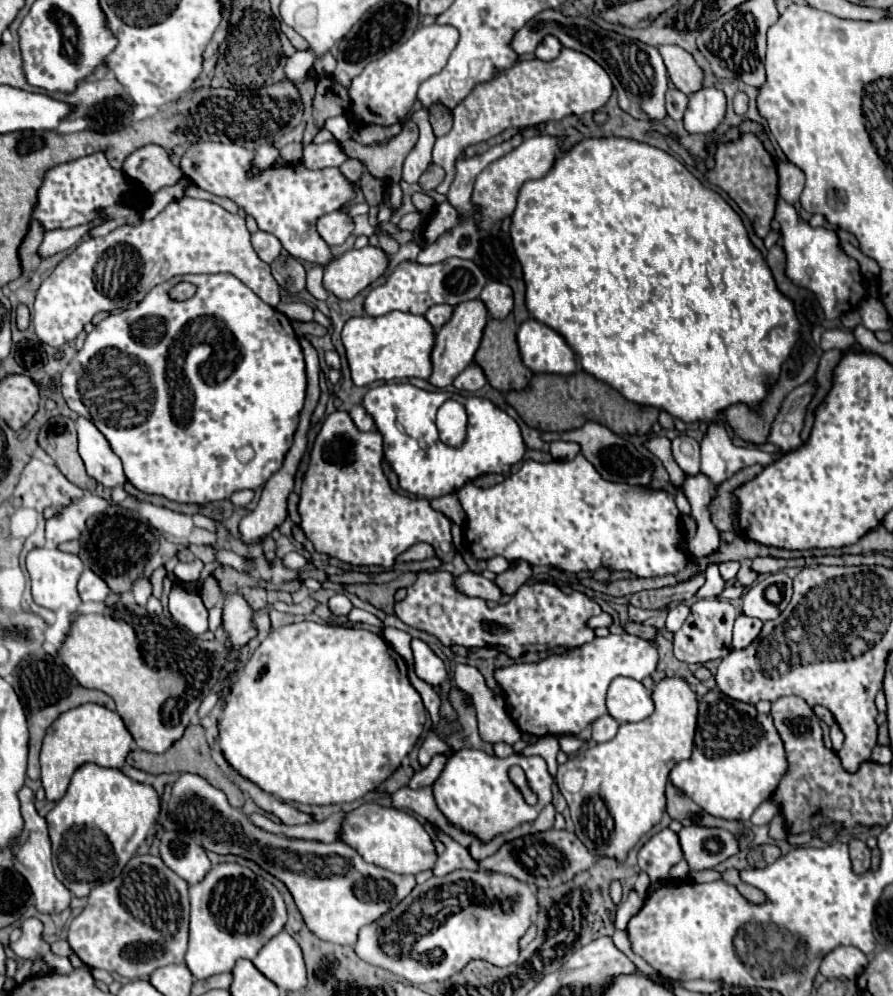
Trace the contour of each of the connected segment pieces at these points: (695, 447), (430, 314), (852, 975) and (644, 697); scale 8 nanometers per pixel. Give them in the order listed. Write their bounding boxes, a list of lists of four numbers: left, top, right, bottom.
[[673,434,699,476],[425,304,453,330],[821,946,867,980],[607,678,655,722]]

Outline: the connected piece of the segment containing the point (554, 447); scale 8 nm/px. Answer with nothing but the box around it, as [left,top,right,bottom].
[549,440,579,460]

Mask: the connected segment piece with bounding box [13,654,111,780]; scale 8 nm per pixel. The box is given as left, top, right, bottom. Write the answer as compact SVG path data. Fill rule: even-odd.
M31 654L25 660L19 662L15 674L13 674L13 682L15 682L15 692L25 708L27 714L27 724L31 730L31 740L29 740L29 766L27 766L27 776L31 780L39 780L41 772L39 772L39 752L41 752L41 742L43 736L47 732L47 728L59 718L59 714L77 708L81 704L93 702L93 704L101 704L101 706L109 706L109 696L101 690L89 690L83 688L81 684L77 684L73 678L69 678L69 670L55 662L53 656L49 654Z

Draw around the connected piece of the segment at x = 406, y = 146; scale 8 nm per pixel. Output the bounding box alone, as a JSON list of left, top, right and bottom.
[341,120,419,184]

